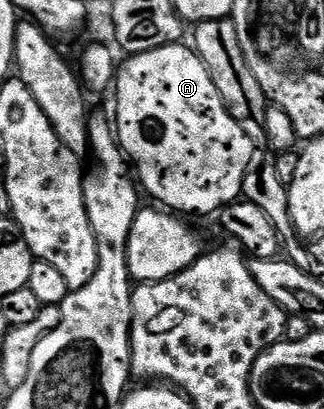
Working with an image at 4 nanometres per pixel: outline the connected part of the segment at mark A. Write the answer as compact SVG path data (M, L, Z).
M173 45L170 47L150 49L141 55L133 55L125 58L125 63L123 60L114 84L114 92L116 91L114 126L116 128L116 137L120 140L121 149L134 164L134 171L138 176L139 186L143 188L145 192L148 190L149 193L157 199L155 202L159 204L161 208L167 209L172 213L183 213L185 216L208 215L211 211L212 214L219 212L221 207L226 207L229 203L237 202L237 200L241 198L244 189L246 169L250 165L250 161L254 158L254 150L252 151L252 139L248 136L247 130L249 128L245 126L245 124L239 123L238 120L229 113L226 109L226 105L222 101L222 97L218 93L218 89L214 89L214 81L206 69L206 65L200 60L200 56L196 54L191 46L184 46L185 45Z

